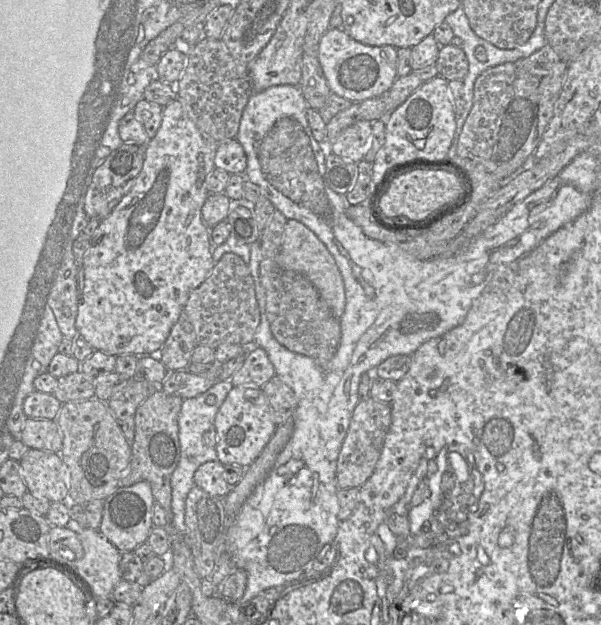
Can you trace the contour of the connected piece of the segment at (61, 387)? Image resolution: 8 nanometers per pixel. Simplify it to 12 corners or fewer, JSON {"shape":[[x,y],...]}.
{"shape":[[80,370],[59,377],[61,403],[96,397],[94,378]]}

